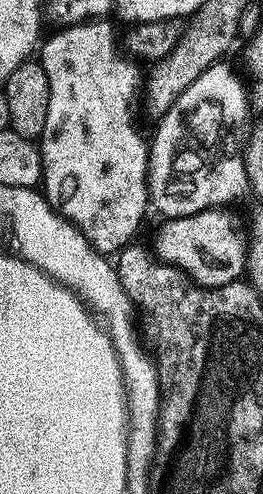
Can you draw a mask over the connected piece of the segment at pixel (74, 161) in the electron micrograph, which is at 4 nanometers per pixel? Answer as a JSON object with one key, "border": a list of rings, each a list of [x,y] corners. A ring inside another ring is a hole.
{"border":[[[89,18],[81,20],[76,24],[65,24],[57,27],[57,32],[45,39],[38,48],[38,63],[42,70],[46,70],[46,82],[50,86],[50,98],[48,99],[48,109],[46,110],[46,126],[42,134],[38,137],[40,145],[40,157],[44,163],[44,178],[42,181],[42,191],[48,197],[48,203],[56,209],[60,215],[71,222],[92,243],[93,248],[105,254],[118,254],[127,244],[133,243],[137,239],[136,231],[140,228],[140,223],[144,220],[144,215],[150,212],[150,197],[148,194],[148,153],[150,151],[149,141],[144,140],[140,133],[140,128],[136,125],[136,116],[132,111],[136,108],[136,95],[142,92],[142,72],[136,69],[135,59],[127,60],[120,53],[120,44],[116,41],[116,28],[113,21],[108,18]]]}

